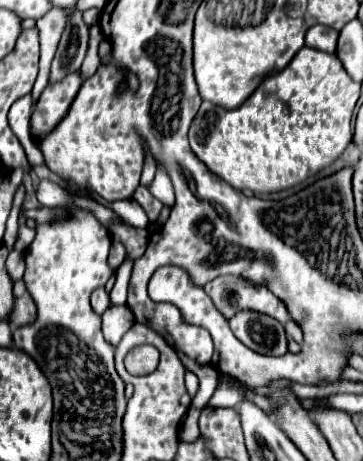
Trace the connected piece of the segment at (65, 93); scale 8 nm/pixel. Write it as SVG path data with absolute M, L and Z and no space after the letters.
M70 73L70 75L66 75L64 81L56 83L56 85L48 85L44 89L44 93L40 95L40 101L32 113L32 121L30 121L32 135L44 137L46 133L50 133L56 127L56 123L60 123L60 119L66 115L70 103L74 101L80 85L82 85L80 73Z

